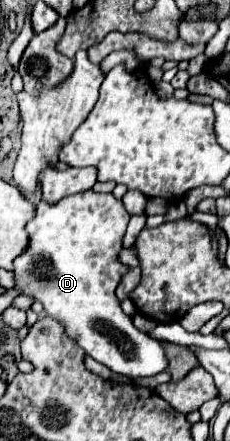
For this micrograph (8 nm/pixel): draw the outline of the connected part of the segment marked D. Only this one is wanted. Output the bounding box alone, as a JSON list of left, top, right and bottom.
[16,191,168,379]

